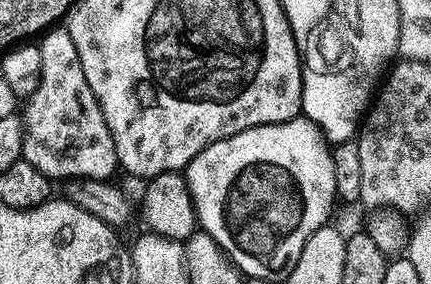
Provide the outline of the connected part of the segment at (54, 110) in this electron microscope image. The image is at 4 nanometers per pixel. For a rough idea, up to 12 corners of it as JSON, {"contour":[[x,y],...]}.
{"contour":[[66,25],[37,45],[22,161],[110,179],[117,148]]}

